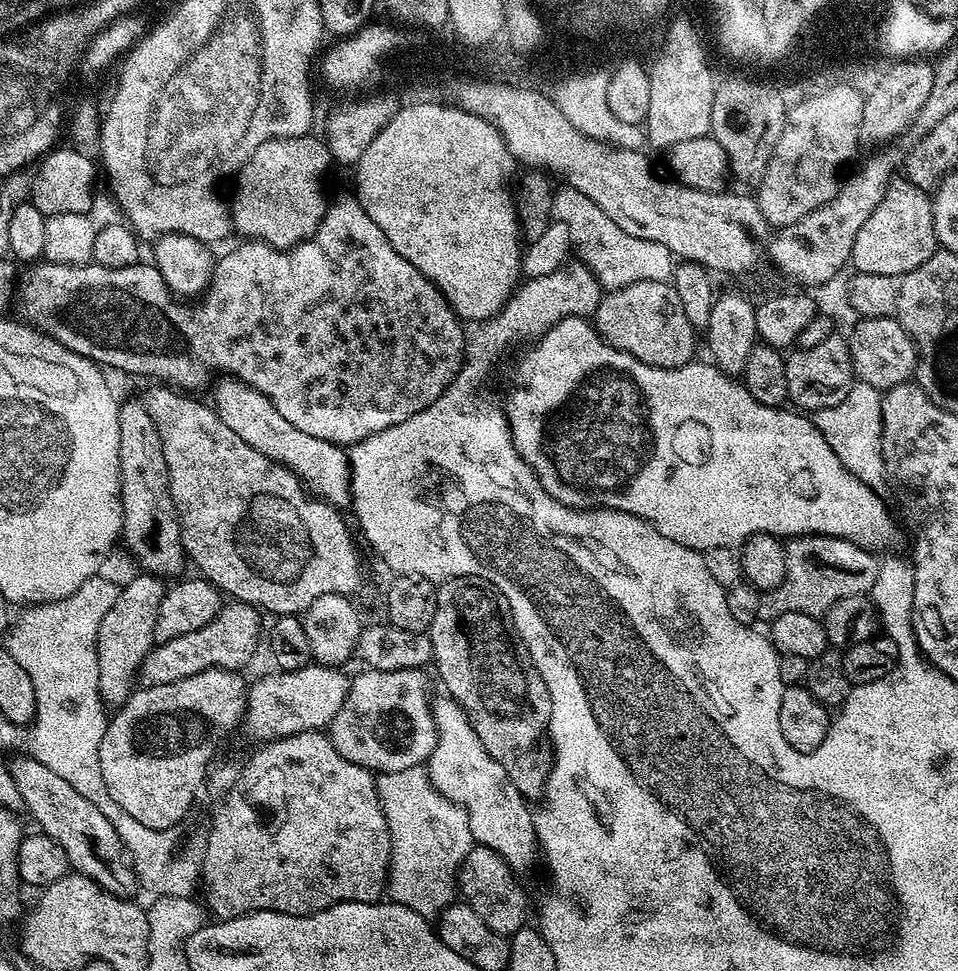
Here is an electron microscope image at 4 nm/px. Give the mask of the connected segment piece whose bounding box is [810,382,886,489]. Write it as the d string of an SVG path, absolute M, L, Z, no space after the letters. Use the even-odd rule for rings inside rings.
M853 383L850 394L838 406L823 408L811 413L810 419L816 429L830 442L830 448L850 470L864 484L874 489L885 483L884 459L882 458L882 402L884 397L881 389L869 384Z

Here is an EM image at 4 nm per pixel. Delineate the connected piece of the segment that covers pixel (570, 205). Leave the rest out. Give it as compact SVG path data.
M565 187L563 191L553 195L552 215L568 227L573 249L577 253L582 252L581 259L590 265L603 289L625 288L634 282L671 281L674 257L670 249L658 242L626 234L626 230L606 218L606 214L586 194L575 192L570 187Z

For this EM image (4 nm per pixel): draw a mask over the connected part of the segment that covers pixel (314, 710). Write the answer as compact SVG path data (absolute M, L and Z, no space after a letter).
M315 662L304 668L281 672L272 670L269 676L251 681L248 689L248 705L244 708L243 731L248 731L256 742L286 738L299 732L315 732L331 725L334 714L342 710L350 683L341 669Z

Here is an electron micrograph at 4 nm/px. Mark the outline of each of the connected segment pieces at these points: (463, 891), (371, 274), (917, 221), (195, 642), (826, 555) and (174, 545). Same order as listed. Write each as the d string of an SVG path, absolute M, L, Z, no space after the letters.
M474 846L460 863L458 892L463 903L468 904L470 910L474 910L474 914L478 914L478 918L490 926L490 930L510 938L529 923L528 896L520 880L521 877L494 850Z
M349 194L349 196L340 196L331 201L328 205L328 212L322 218L322 222L318 226L318 230L315 234L304 240L300 244L294 245L293 248L286 248L278 250L274 246L264 244L261 240L250 240L245 239L244 244L240 244L237 248L232 248L224 257L215 261L212 270L212 279L208 281L207 288L204 289L202 295L195 301L196 305L191 308L191 303L185 302L183 299L177 298L174 293L166 286L166 282L162 278L162 274L154 267L151 263L141 262L134 266L122 266L121 268L107 268L101 264L95 262L89 262L87 264L57 264L55 262L36 262L24 272L18 280L18 287L14 292L14 308L16 306L19 319L23 323L31 324L37 332L44 333L45 336L50 336L56 340L62 346L66 346L74 354L79 356L85 356L88 360L94 360L97 364L103 366L105 369L117 368L120 372L133 372L134 375L140 376L153 376L153 381L163 382L168 386L175 386L180 390L192 390L188 388L200 388L204 383L209 383L208 375L211 374L212 368L217 368L217 373L227 374L229 376L237 376L242 382L246 382L250 386L254 386L262 394L266 394L274 402L274 406L278 410L278 414L282 414L282 418L286 418L286 422L290 422L293 426L298 426L298 430L303 430L304 433L310 434L314 438L322 438L326 442L331 444L338 444L341 446L351 446L359 442L359 440L365 440L366 438L378 434L382 430L386 430L390 426L398 426L398 422L406 422L406 418L414 418L414 414L418 414L422 410L426 410L426 406L430 406L434 401L441 396L443 392L450 386L450 382L460 373L460 367L464 364L464 350L466 347L466 332L462 327L461 321L458 319L452 307L446 302L446 298L443 294L436 289L435 284L428 281L426 277L419 272L417 268L410 262L406 262L406 258L402 258L402 254L398 254L398 250L394 250L394 246L390 246L390 242L386 238L386 234L382 234L382 230L378 230L378 222L374 222L374 218L370 218L370 214L366 214L366 210L361 206L359 199L355 195Z
M907 178L893 179L882 202L878 202L874 214L870 214L870 218L866 218L862 230L858 230L858 238L854 238L851 267L856 267L855 271L860 274L890 274L893 276L894 274L906 274L910 270L922 266L926 262L926 258L930 258L938 251L932 201L933 197L929 193L923 192L918 186L911 184Z
M228 602L221 607L220 613L202 630L193 630L190 634L182 634L182 638L170 638L159 641L152 649L140 667L138 677L141 685L162 686L166 682L178 682L182 678L190 678L192 674L202 674L202 670L211 668L231 668L233 670L243 669L243 664L248 664L252 660L252 655L256 652L260 640L262 644L262 632L260 636L260 616L261 613L253 604L241 604L239 602Z
M794 536L787 541L788 561L786 562L786 578L777 588L771 588L769 592L760 597L761 617L769 621L778 618L778 614L810 614L811 616L823 617L825 612L834 606L842 598L862 596L871 593L874 582L880 573L881 561L875 560L869 549L858 546L849 540L834 538L833 536Z
M143 399L119 401L118 410L118 458L120 459L120 501L122 502L122 544L128 547L128 552L141 564L145 573L161 578L176 578L186 565L184 540L180 537L180 518L170 494L168 485L168 467L166 454L162 454L162 438L154 418L146 410Z

